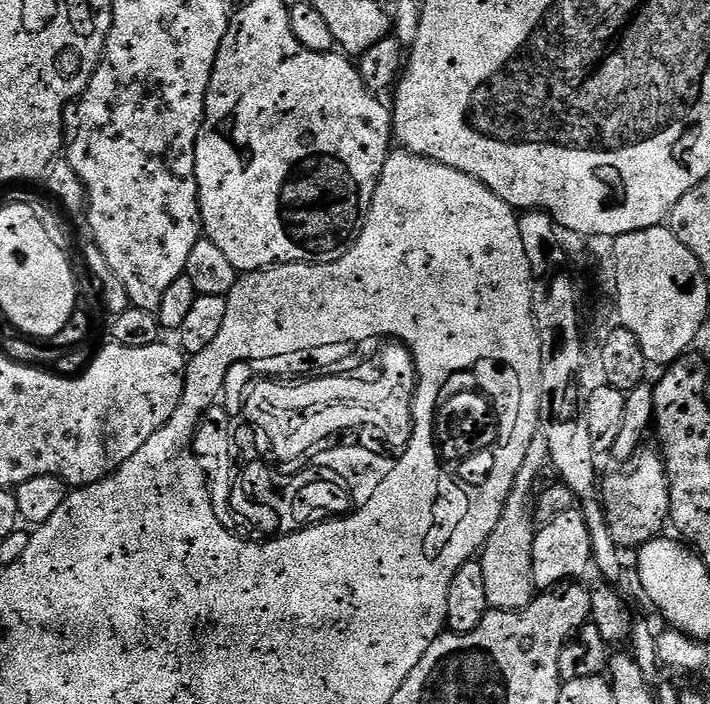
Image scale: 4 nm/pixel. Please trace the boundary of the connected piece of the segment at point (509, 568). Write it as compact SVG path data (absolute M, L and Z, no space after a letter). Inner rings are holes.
M537 434L534 442L530 442L530 450L526 450L526 458L522 461L522 470L518 470L518 478L514 478L514 486L502 510L502 518L498 518L494 534L490 534L478 556L482 575L486 577L486 598L489 609L498 612L517 612L538 595L532 577L532 547L537 529L534 523L534 489L537 487L536 479L539 478L540 471L544 467L547 469L549 464L546 438L542 434Z

